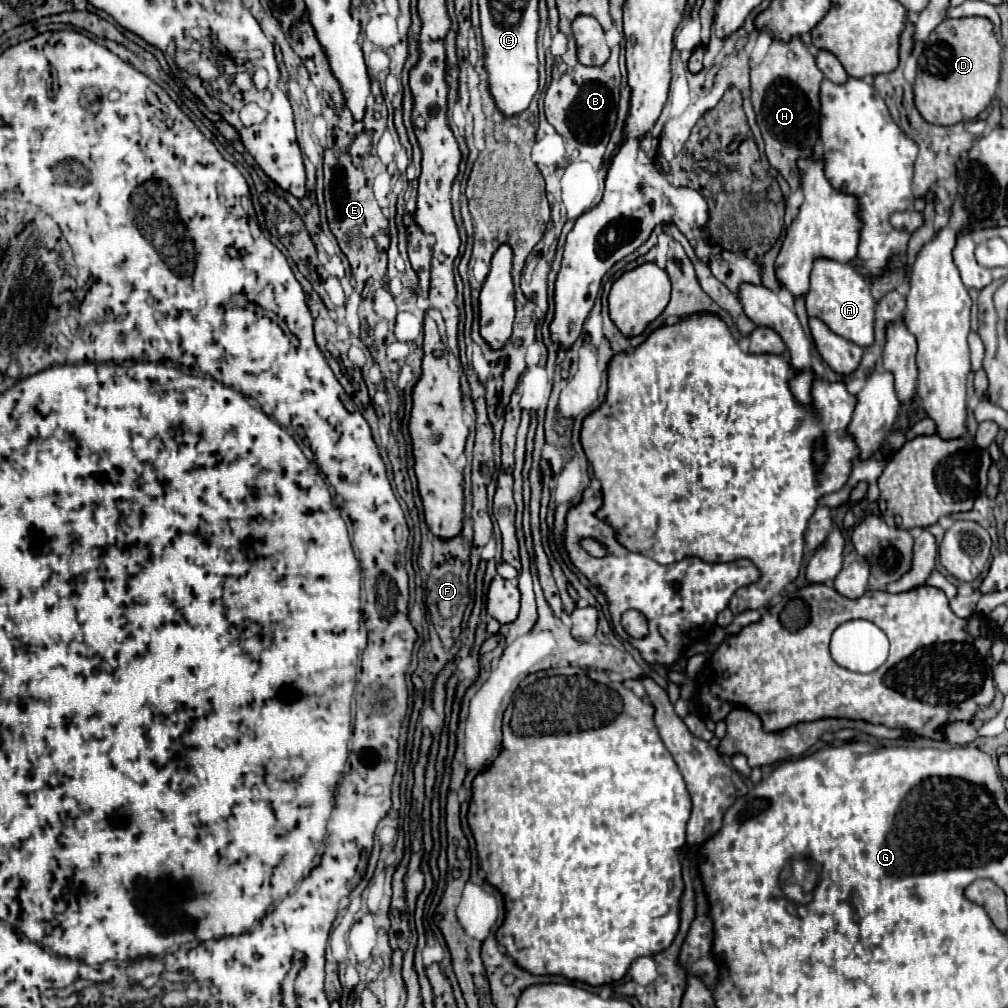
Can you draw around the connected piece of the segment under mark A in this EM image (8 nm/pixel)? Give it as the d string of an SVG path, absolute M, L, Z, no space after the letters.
M819 257L813 263L811 269L811 287L805 295L807 313L809 317L819 317L827 323L827 327L857 343L859 347L867 347L873 343L873 311L875 311L875 299L871 297L869 279L865 279L851 263L839 263L833 259Z

